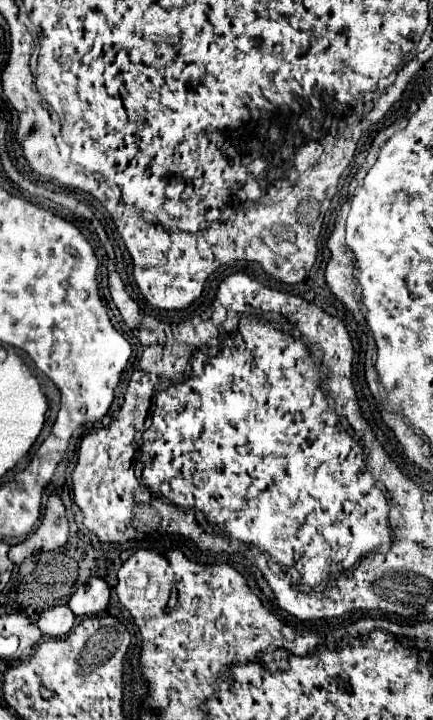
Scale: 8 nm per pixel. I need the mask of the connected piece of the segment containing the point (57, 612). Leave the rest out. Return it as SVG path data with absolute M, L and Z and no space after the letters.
M57 605L53 609L47 609L45 613L41 613L37 627L41 629L41 633L45 637L63 637L71 631L75 623L75 615L71 613L71 609L67 605Z

